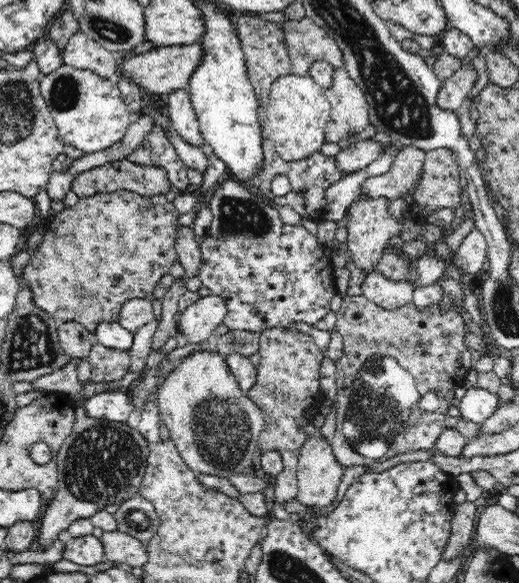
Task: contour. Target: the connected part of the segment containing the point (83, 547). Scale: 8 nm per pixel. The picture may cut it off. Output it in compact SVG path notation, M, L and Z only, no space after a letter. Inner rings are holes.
M94 535L72 539L66 546L65 558L80 566L97 566L106 561L104 543Z

